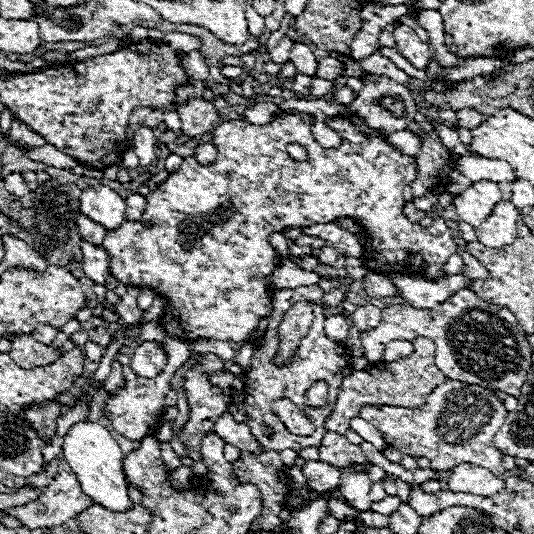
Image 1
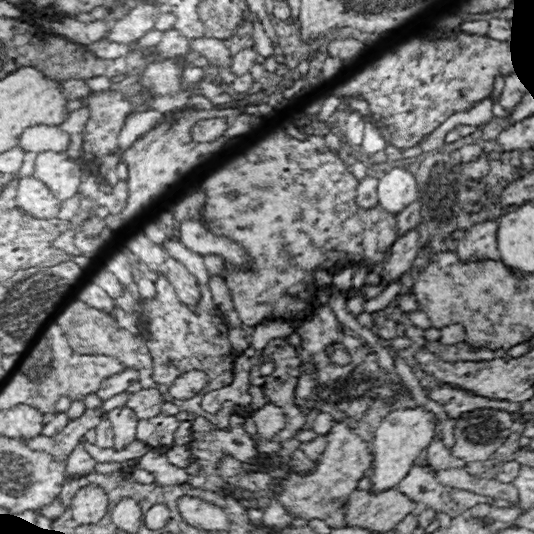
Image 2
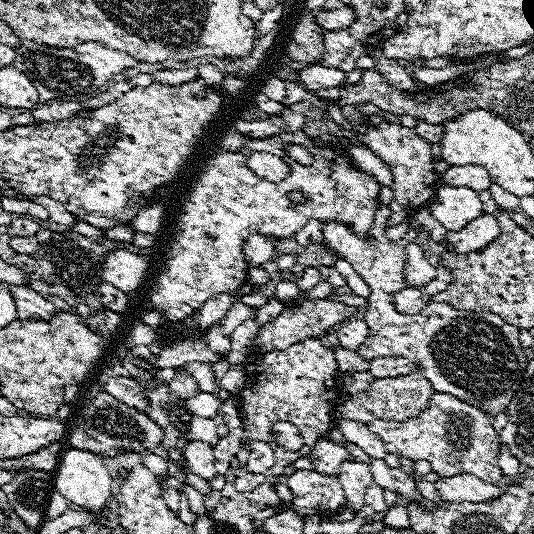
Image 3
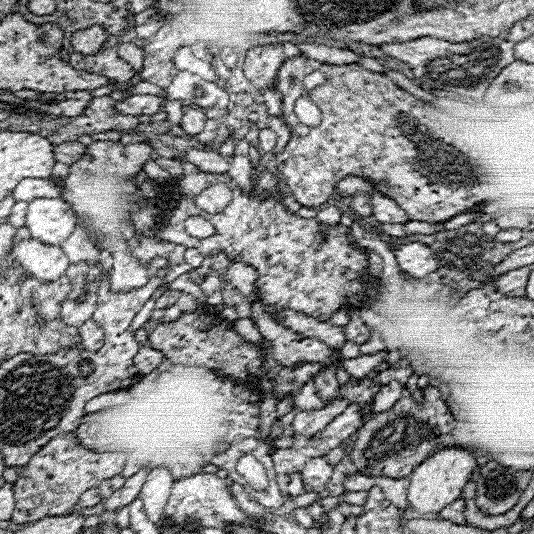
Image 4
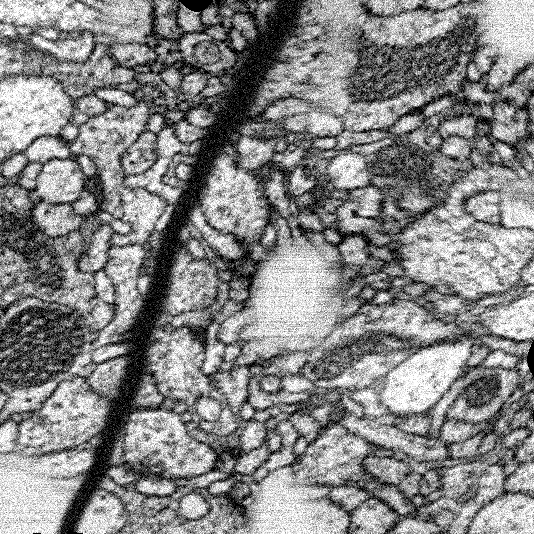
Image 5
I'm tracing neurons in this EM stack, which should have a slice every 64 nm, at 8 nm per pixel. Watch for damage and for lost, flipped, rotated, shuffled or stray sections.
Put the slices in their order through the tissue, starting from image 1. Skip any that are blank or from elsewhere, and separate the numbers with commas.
1, 2, 3, 4, 5

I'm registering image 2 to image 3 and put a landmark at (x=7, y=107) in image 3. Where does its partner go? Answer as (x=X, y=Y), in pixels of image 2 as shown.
(x=486, y=12)

